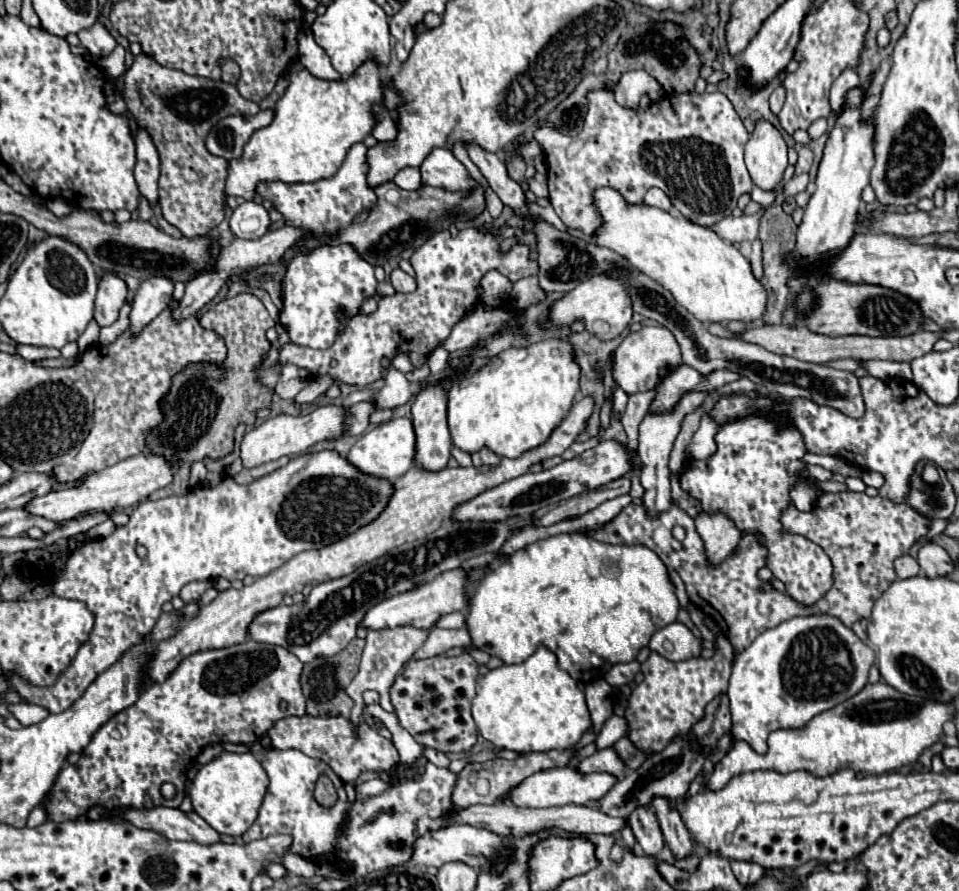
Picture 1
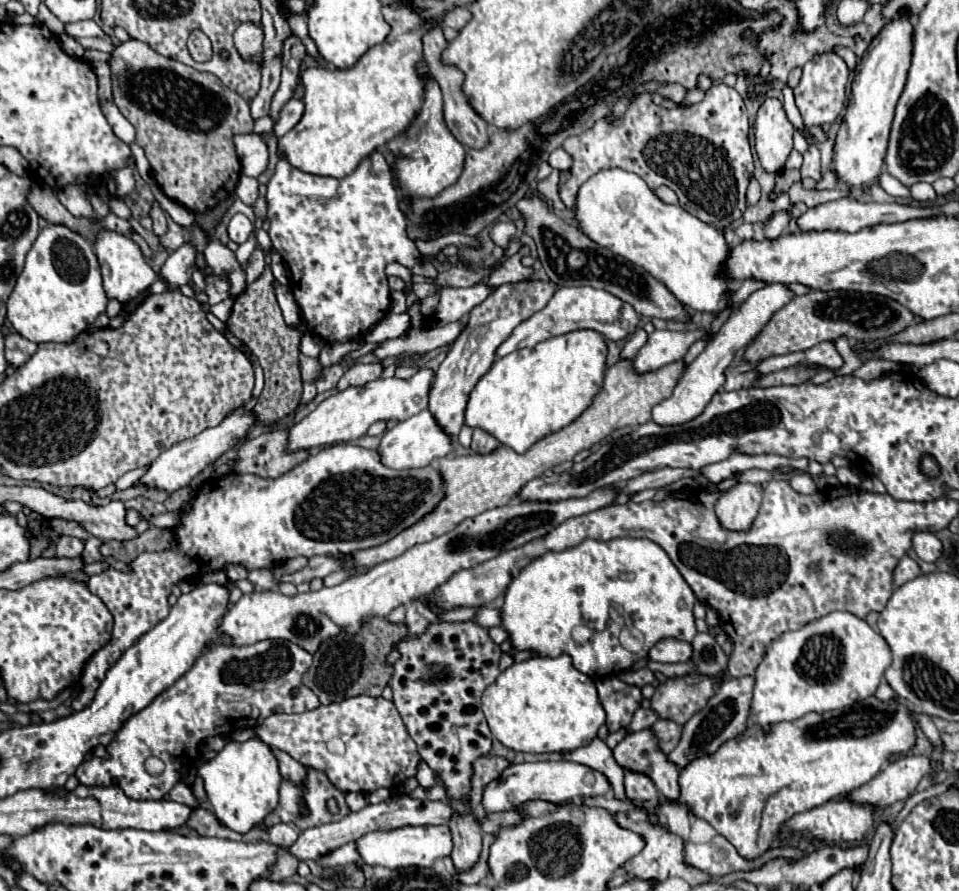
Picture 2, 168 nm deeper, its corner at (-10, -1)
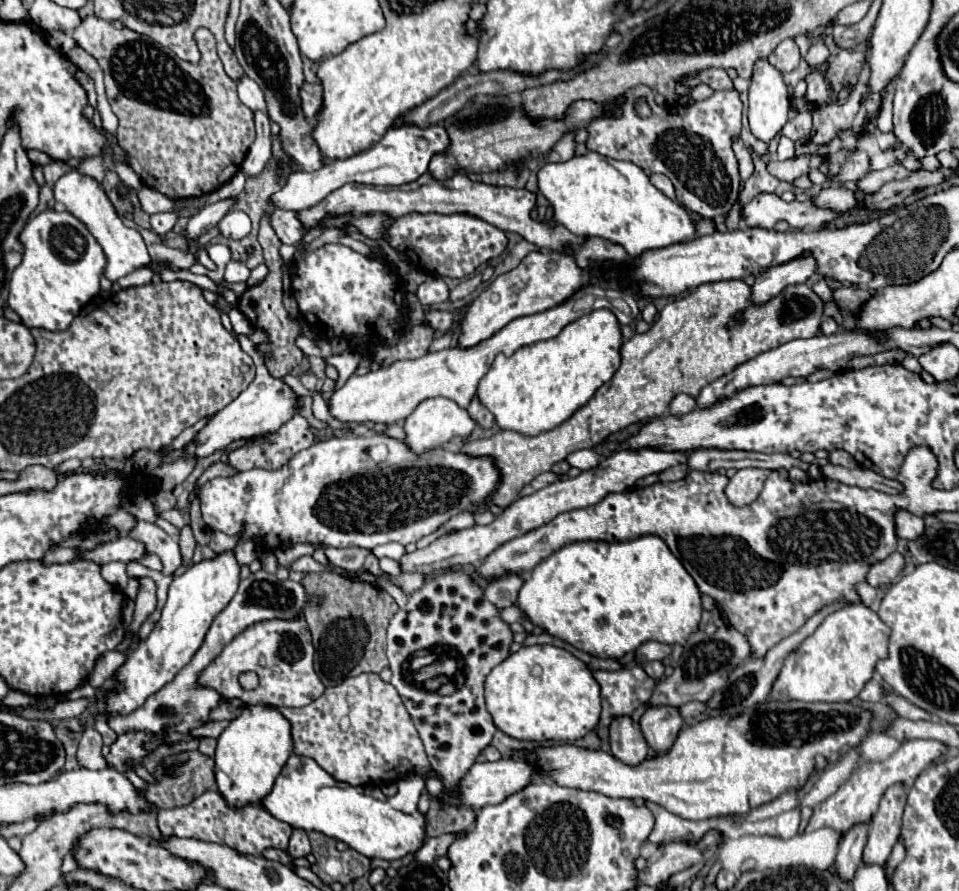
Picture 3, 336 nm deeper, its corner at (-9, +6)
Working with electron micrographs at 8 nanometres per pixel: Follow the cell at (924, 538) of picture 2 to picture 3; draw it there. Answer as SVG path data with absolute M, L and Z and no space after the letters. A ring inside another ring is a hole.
M898 511L896 513L896 533L902 539L916 541L924 537L924 521L908 511Z

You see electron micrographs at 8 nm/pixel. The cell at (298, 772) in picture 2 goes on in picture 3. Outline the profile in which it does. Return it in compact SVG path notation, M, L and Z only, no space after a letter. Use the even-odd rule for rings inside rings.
M290 755L286 761L282 773L278 775L272 793L262 801L264 809L270 811L276 819L296 827L296 829L306 829L306 831L320 831L328 837L344 841L348 847L354 851L374 859L402 859L408 853L416 853L424 841L426 841L426 815L416 809L412 803L412 789L424 789L424 779L420 775L410 775L398 783L398 793L394 797L386 797L376 785L366 785L366 787L352 787L348 783L336 781L332 775L328 775L314 759L310 757L300 757L300 755Z

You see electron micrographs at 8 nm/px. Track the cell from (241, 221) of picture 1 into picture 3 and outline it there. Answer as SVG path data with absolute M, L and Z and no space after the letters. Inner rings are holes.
M232 209L228 211L220 223L218 223L218 229L224 237L230 237L230 239L242 239L250 233L250 217L244 213L244 211L238 211L238 209Z

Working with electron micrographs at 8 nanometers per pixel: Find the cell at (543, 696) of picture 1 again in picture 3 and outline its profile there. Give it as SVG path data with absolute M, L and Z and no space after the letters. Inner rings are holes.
M530 645L508 655L486 677L486 707L494 719L494 725L520 741L576 741L594 731L600 719L600 687L592 677L592 671L568 649L556 645Z

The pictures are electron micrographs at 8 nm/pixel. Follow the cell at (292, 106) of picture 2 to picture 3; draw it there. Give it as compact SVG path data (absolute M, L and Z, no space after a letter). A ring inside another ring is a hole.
M304 83L300 89L300 99L302 99L302 111L308 121L318 115L318 107L322 107L322 85L320 83Z

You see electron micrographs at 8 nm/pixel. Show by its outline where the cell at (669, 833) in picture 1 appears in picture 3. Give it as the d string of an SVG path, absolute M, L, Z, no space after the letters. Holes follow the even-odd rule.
M650 707L640 717L640 731L652 755L666 755L682 729L682 717L676 707Z

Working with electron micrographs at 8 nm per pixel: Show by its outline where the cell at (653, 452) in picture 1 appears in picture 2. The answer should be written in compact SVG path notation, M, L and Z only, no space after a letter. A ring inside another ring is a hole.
M767 284L761 290L753 292L737 310L731 312L729 320L711 338L707 348L687 366L687 370L681 376L679 384L675 386L673 394L653 408L653 420L657 424L663 424L663 426L673 426L673 424L683 424L683 422L689 422L691 418L697 418L705 410L705 406L711 402L713 394L723 388L723 384L725 384L725 370L733 362L735 352L741 350L743 346L747 346L761 332L761 328L769 322L769 318L779 308L783 308L793 296L795 294L789 290L787 284Z

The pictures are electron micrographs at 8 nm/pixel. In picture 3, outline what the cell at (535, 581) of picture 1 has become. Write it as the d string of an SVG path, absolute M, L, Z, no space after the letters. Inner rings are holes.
M642 535L632 541L580 541L564 545L540 561L530 577L524 577L518 607L532 625L600 659L620 659L650 639L682 645L698 629L702 613L700 591L694 579L656 535Z

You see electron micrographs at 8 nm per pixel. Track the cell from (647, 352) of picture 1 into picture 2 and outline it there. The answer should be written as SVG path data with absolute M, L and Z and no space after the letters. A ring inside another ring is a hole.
M703 328L687 330L687 332L671 332L671 330L655 330L649 334L647 344L635 356L635 370L637 372L651 372L665 364L671 364L683 358L689 346L701 338L705 333Z

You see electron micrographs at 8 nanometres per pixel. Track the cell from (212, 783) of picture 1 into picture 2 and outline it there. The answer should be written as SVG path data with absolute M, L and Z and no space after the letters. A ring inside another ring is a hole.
M259 736L245 742L227 742L221 752L197 770L205 780L205 792L215 816L235 832L247 832L259 824L279 802L279 764L269 744Z

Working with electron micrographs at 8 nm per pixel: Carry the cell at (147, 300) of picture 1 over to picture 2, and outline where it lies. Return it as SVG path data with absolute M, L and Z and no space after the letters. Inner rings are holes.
M185 242L181 248L169 254L167 262L161 268L161 276L171 290L177 290L183 284L191 282L191 274L195 270L197 250L191 242Z

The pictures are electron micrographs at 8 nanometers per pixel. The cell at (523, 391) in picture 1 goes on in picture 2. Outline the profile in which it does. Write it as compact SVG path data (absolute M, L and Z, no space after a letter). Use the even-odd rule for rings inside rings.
M573 330L569 334L549 338L533 348L515 350L495 360L489 372L477 382L477 386L469 394L465 422L471 428L483 428L491 436L495 436L501 444L523 454L537 440L565 428L591 406L595 394L603 386L605 360L607 360L607 346L603 336L595 330Z

